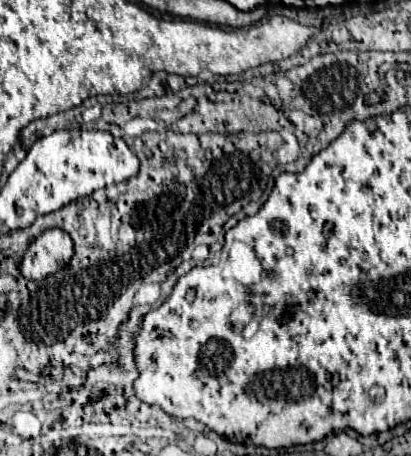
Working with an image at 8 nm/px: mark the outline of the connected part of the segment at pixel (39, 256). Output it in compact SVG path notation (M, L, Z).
M48 229L34 239L18 269L24 279L44 279L66 265L72 255L72 239L62 229Z

